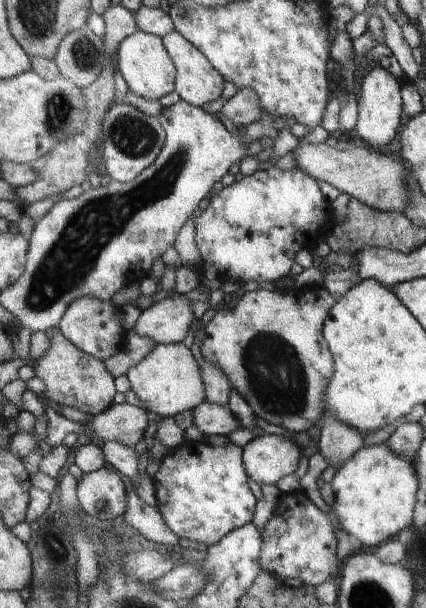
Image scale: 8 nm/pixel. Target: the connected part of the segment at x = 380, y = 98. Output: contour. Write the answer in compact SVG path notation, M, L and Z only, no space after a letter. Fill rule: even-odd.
M376 64L361 81L359 120L356 131L368 147L372 147L375 152L378 152L380 147L388 145L398 135L404 107L402 91L403 84L398 83L396 76L380 64Z

